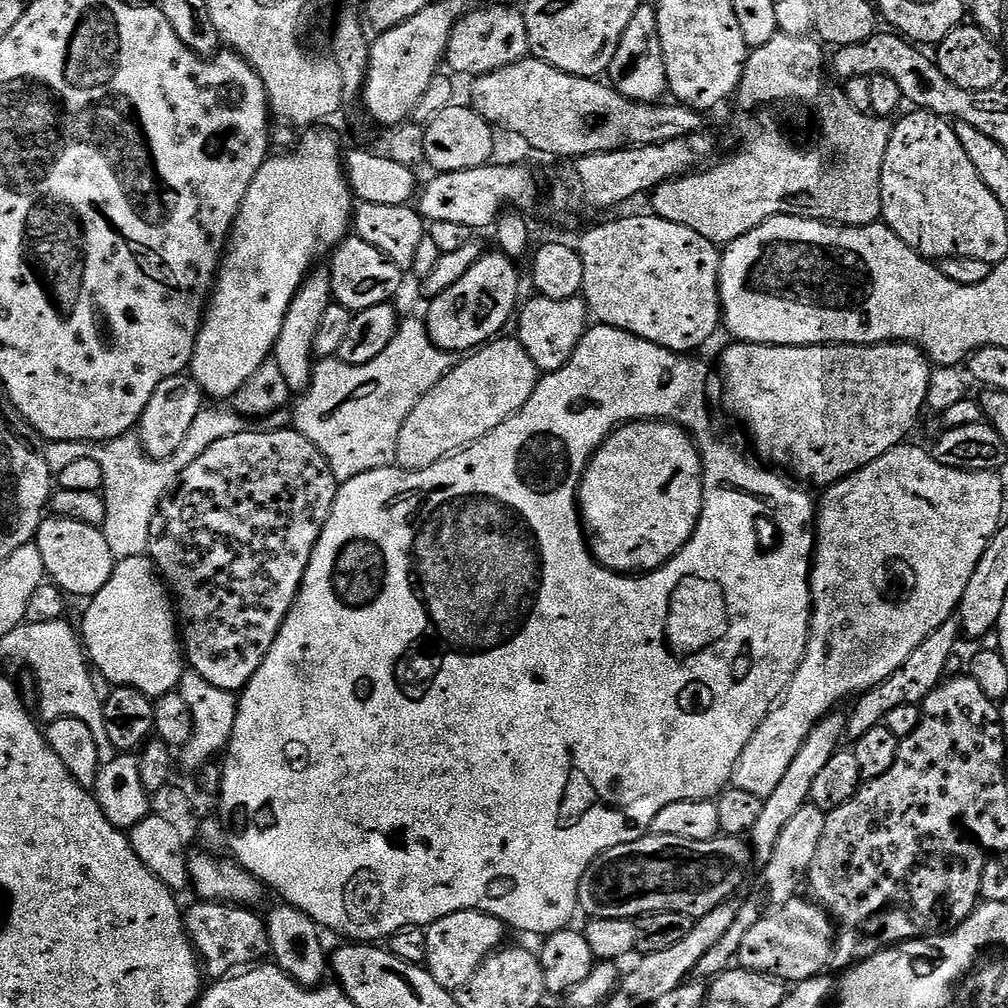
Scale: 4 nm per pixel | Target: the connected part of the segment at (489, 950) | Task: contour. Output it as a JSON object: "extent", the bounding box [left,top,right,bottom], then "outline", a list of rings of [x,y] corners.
{"extent":[426,912,506,990],"outline":[[[455,912],[427,925],[428,959],[426,967],[438,986],[455,990],[461,988],[477,970],[480,963],[505,943],[506,926],[498,917],[484,912]]]}

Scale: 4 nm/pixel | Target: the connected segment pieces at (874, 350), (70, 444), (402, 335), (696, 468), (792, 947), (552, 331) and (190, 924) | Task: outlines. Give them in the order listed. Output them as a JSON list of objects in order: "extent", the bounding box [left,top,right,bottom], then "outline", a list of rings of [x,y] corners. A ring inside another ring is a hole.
[{"extent":[720,342,933,486],"outline":[[[743,342],[729,343],[729,348],[720,356],[720,376],[724,379],[724,396],[728,404],[744,420],[752,423],[756,432],[761,432],[768,439],[768,444],[776,448],[776,460],[780,464],[789,464],[792,467],[791,475],[797,481],[808,484],[827,486],[836,484],[842,478],[864,468],[870,462],[882,458],[890,450],[900,447],[909,439],[908,431],[916,424],[920,411],[925,411],[928,403],[928,387],[933,365],[928,356],[916,344],[903,342],[889,342],[887,344],[811,344],[810,346],[774,346],[773,344],[745,344]]]},{"extent":[42,427,221,561],"outline":[[[192,427],[185,444],[172,457],[165,460],[155,460],[148,456],[140,443],[139,435],[136,434],[96,442],[91,447],[84,442],[58,440],[45,443],[42,451],[46,458],[46,466],[50,466],[53,470],[70,466],[74,458],[83,456],[94,458],[94,462],[102,466],[104,479],[102,495],[106,502],[106,518],[102,531],[108,537],[110,554],[117,561],[122,561],[147,553],[150,526],[156,517],[156,509],[160,507],[161,500],[176,487],[176,481],[180,479],[180,474],[186,470],[186,466],[190,466],[190,462],[194,462],[194,458],[198,458],[198,454],[205,452],[212,443],[220,439],[221,435],[221,429]]]},{"extent":[295,319,458,472],"outline":[[[401,319],[400,329],[394,334],[394,342],[378,354],[370,362],[362,366],[343,364],[339,358],[332,358],[327,361],[326,366],[321,370],[313,371],[312,385],[307,392],[299,397],[300,405],[296,408],[295,431],[303,434],[314,446],[321,450],[327,450],[334,457],[337,465],[345,464],[348,470],[359,470],[368,472],[372,468],[386,468],[397,463],[398,445],[400,442],[400,431],[414,406],[418,406],[420,399],[458,362],[457,353],[447,352],[434,342],[428,333],[428,325],[423,319],[408,320]]]},{"extent":[578,420,704,574],"outline":[[[633,420],[626,424],[621,424],[616,431],[611,432],[604,443],[596,449],[591,460],[588,461],[588,468],[584,475],[580,477],[580,487],[578,489],[578,511],[582,521],[582,527],[586,533],[586,543],[592,553],[593,558],[598,561],[603,568],[609,568],[612,572],[621,574],[643,574],[652,572],[660,568],[668,560],[672,559],[681,549],[685,542],[691,538],[700,520],[701,507],[704,504],[703,485],[703,460],[700,457],[699,447],[693,437],[680,425],[671,421],[660,420]]]},{"extent":[738,898,834,982],"outline":[[[793,898],[789,904],[783,905],[773,920],[771,915],[765,914],[744,935],[738,953],[739,963],[743,967],[764,972],[767,976],[777,976],[785,982],[811,980],[829,967],[834,943],[834,921],[821,905],[800,899]]]},{"extent":[518,294,590,373],"outline":[[[539,294],[533,295],[533,297],[533,300],[526,301],[527,299],[525,299],[519,309],[520,333],[518,333],[518,339],[526,350],[526,354],[530,354],[534,366],[540,369],[541,373],[557,372],[570,362],[578,342],[590,327],[588,306],[580,296],[565,300],[546,298]]]},{"extent":[184,900,271,981],"outline":[[[200,900],[184,912],[184,929],[202,961],[203,971],[207,975],[209,972],[213,981],[259,965],[271,953],[265,917],[256,915],[260,914],[239,904],[217,904],[214,900]]]}]

